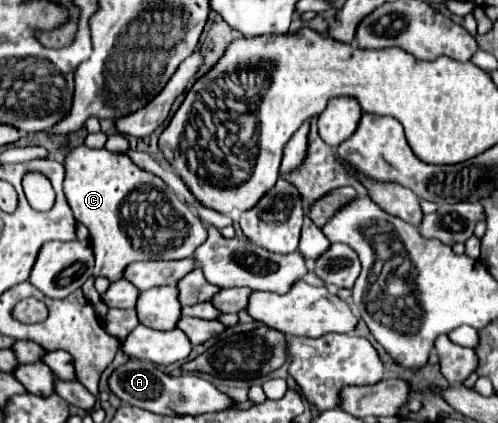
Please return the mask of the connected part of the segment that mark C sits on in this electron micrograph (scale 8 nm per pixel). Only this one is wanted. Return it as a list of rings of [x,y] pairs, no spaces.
[[[76,146],[66,152],[64,168],[66,200],[74,218],[90,230],[90,244],[96,256],[94,276],[104,276],[112,282],[122,278],[120,272],[124,272],[124,264],[136,260],[190,258],[204,242],[206,228],[194,210],[190,210],[162,178],[138,168],[126,154]]]

